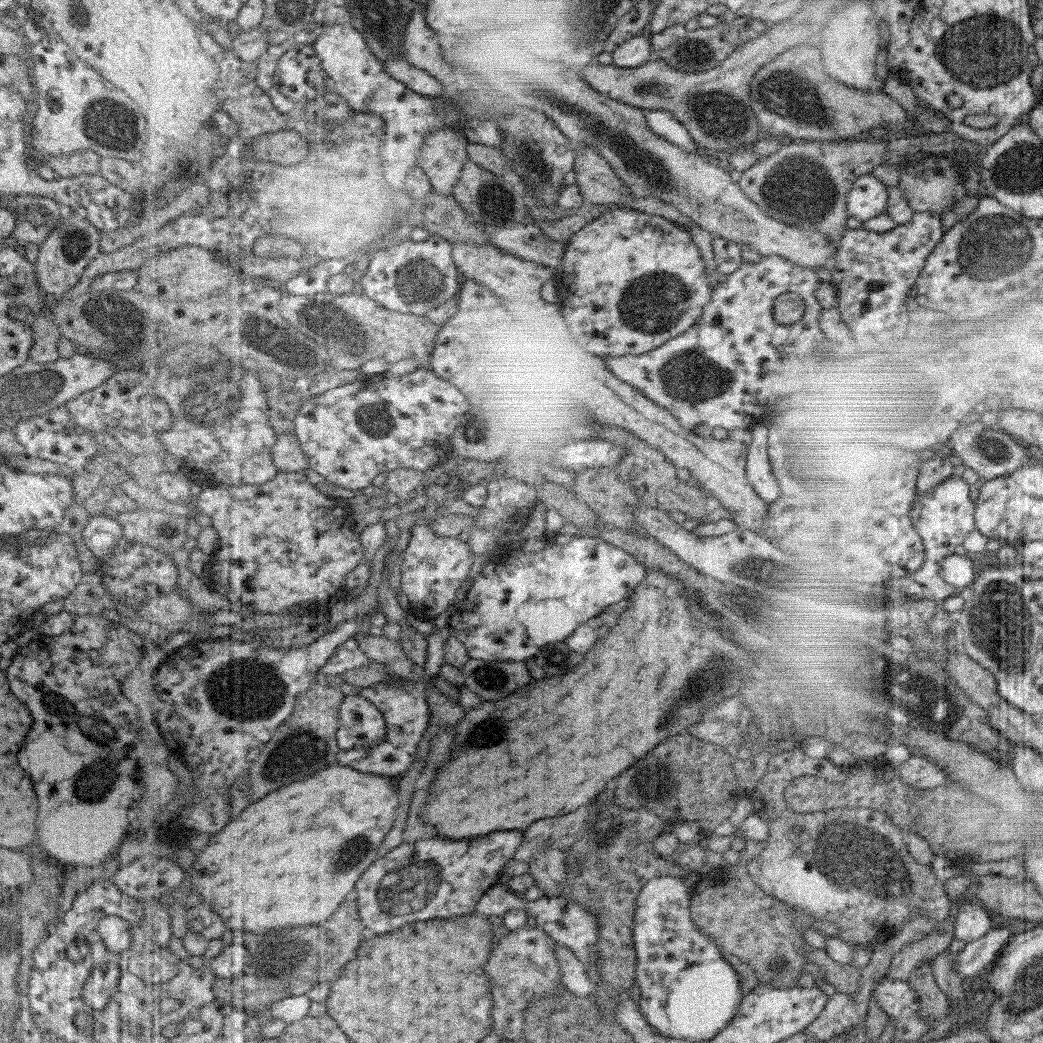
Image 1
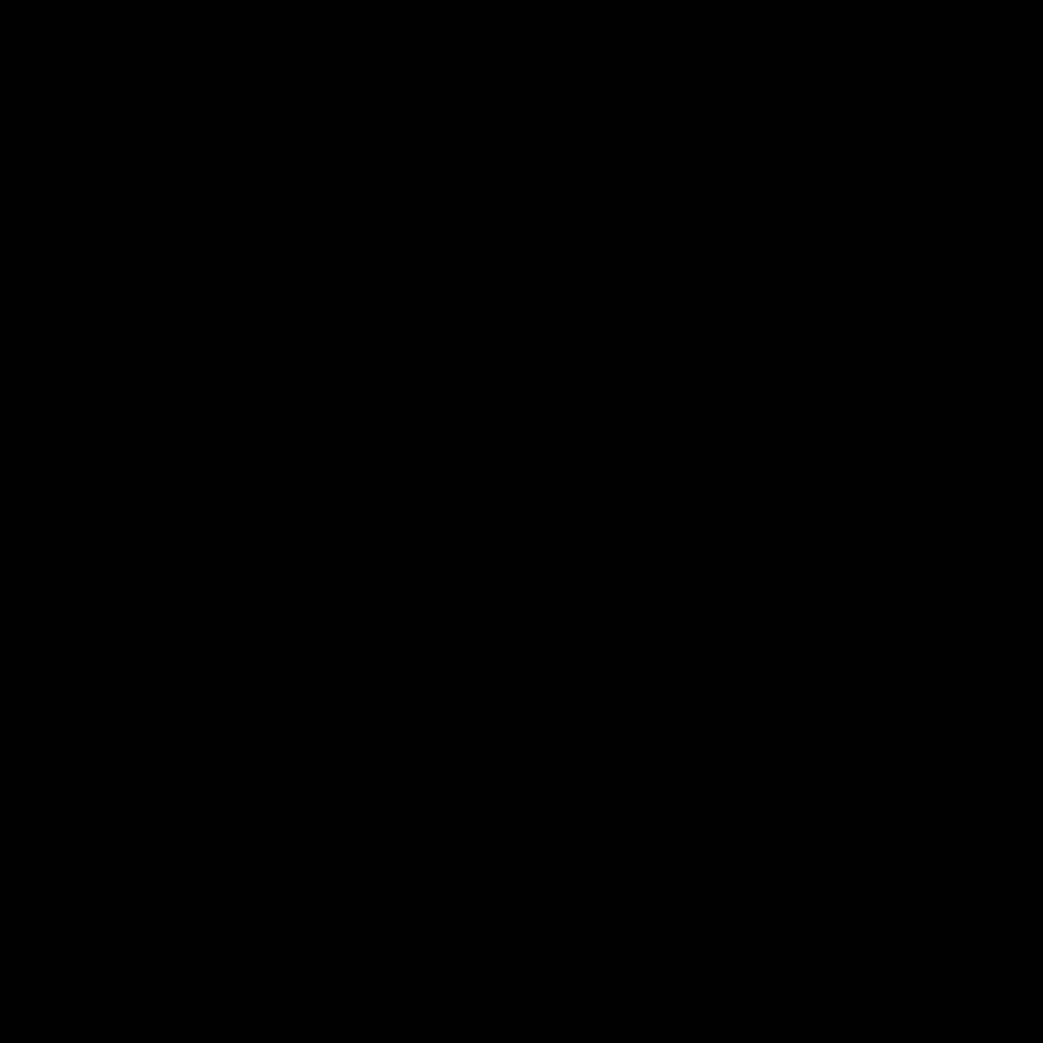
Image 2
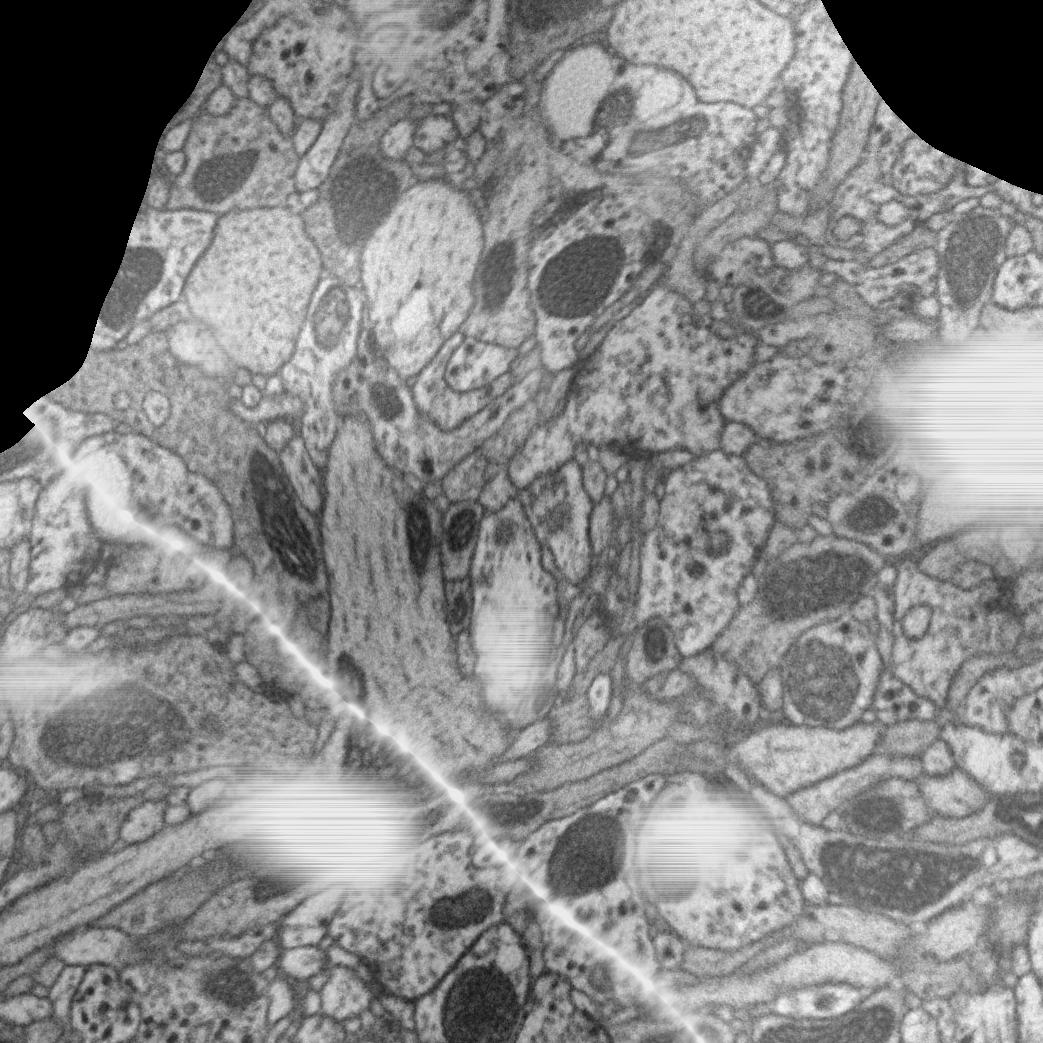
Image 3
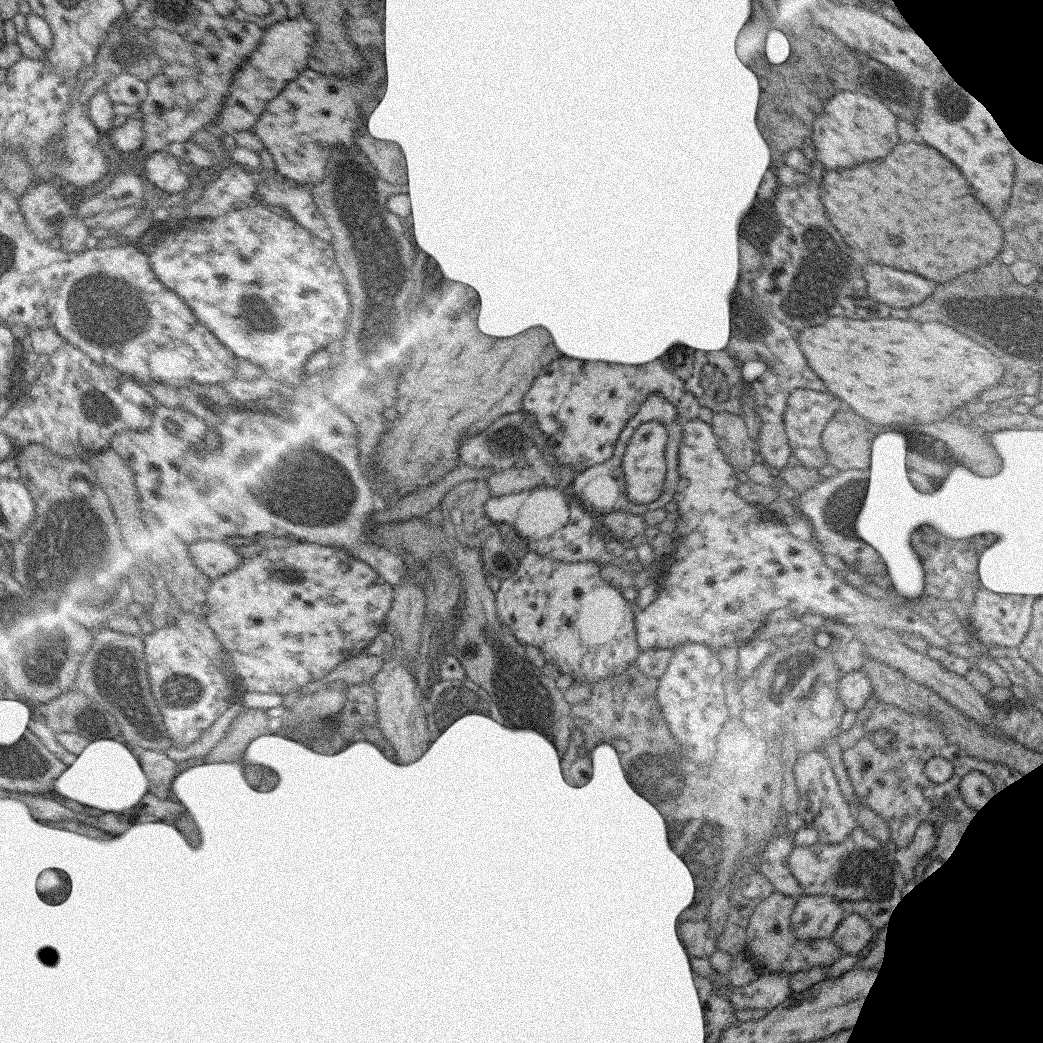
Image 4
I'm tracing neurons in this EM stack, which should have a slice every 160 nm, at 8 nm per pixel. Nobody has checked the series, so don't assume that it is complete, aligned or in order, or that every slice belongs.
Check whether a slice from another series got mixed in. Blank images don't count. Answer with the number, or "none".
none

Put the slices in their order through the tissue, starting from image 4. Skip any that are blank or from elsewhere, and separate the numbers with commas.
4, 3, 1

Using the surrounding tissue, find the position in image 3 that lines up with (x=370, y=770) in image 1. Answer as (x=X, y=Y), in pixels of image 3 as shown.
(x=435, y=356)

